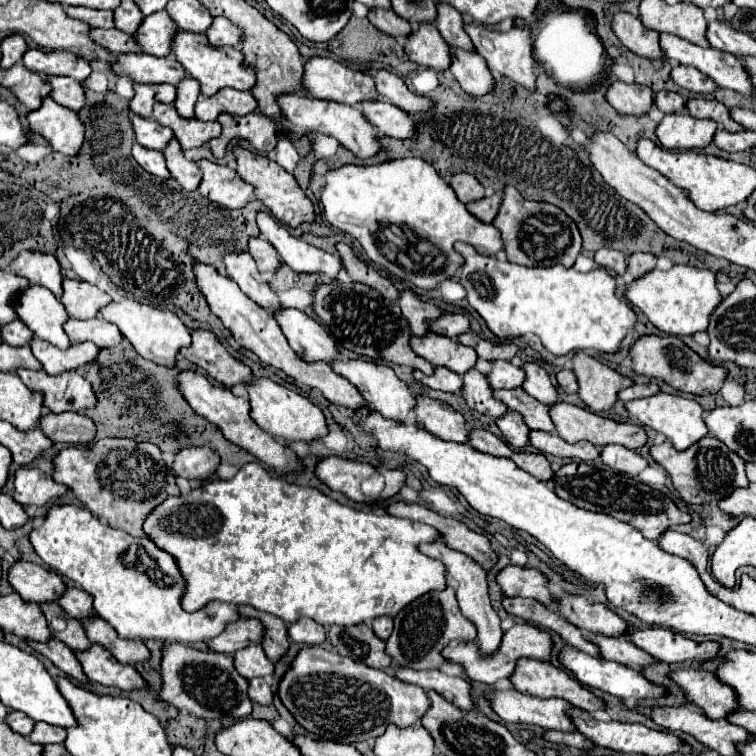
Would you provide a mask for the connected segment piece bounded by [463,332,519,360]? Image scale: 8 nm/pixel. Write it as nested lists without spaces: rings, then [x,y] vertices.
[[[469,332],[469,334],[463,336],[463,344],[475,348],[475,352],[479,354],[479,358],[485,358],[485,360],[511,360],[519,352],[519,346],[513,344],[513,342],[491,344],[489,340],[483,340],[483,338],[479,338],[473,332]]]

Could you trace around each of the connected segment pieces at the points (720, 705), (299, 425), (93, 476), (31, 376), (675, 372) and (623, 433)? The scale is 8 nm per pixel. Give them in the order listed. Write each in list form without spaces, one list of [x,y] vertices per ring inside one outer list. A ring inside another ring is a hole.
[[[679,668],[669,672],[669,678],[683,690],[685,698],[701,708],[707,718],[727,718],[727,710],[737,710],[735,692],[717,682],[711,672],[697,668]]]
[[[253,378],[251,382],[245,384],[249,392],[249,402],[251,402],[251,418],[271,436],[281,436],[285,440],[293,442],[311,442],[327,434],[327,424],[323,412],[311,404],[307,398],[301,394],[275,384],[269,378]]]
[[[103,438],[95,440],[87,448],[69,446],[53,458],[53,466],[55,482],[71,488],[83,506],[89,508],[97,518],[131,536],[147,538],[141,530],[145,514],[151,514],[151,508],[159,506],[163,498],[179,496],[175,476],[165,466],[161,450],[149,442]]]
[[[15,370],[29,390],[43,396],[43,406],[51,412],[79,412],[95,406],[95,394],[91,384],[75,370],[49,376],[45,370]]]
[[[641,336],[631,346],[631,358],[633,358],[633,370],[637,374],[645,374],[649,378],[659,378],[659,380],[667,382],[669,386],[673,386],[681,392],[695,394],[695,396],[719,392],[727,378],[727,370],[723,366],[705,362],[697,352],[693,352],[677,336]]]
[[[557,402],[555,406],[549,408],[551,410],[551,418],[555,422],[555,430],[557,434],[565,440],[565,442],[581,442],[587,440],[595,446],[607,446],[607,444],[623,444],[631,450],[639,450],[647,444],[647,432],[643,426],[635,426],[635,424],[625,424],[625,422],[615,422],[609,418],[603,418],[599,414],[593,414],[591,410],[573,406],[573,404],[565,404],[565,402]]]

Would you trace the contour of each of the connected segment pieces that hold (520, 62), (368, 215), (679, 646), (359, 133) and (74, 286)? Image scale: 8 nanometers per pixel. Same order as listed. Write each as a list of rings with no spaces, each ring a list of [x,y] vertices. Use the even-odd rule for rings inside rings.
[[[465,24],[465,32],[473,40],[475,50],[487,60],[489,70],[499,72],[501,76],[507,76],[509,80],[525,86],[531,90],[535,86],[537,78],[537,62],[533,58],[533,44],[531,44],[531,32],[527,26],[513,26],[509,32],[497,32],[489,30],[483,24]]]
[[[419,158],[391,160],[375,166],[343,166],[327,172],[325,180],[327,186],[321,192],[325,220],[333,228],[355,236],[371,262],[387,268],[397,278],[411,280],[417,288],[433,290],[461,270],[465,260],[453,248],[459,240],[473,244],[485,256],[495,256],[503,250],[499,230],[473,218],[465,204],[457,200],[453,188],[431,164]],[[375,234],[379,246],[375,246]]]
[[[629,626],[625,638],[629,642],[633,642],[635,646],[643,648],[645,652],[649,652],[653,658],[663,660],[667,664],[691,662],[695,658],[711,660],[719,652],[719,646],[715,642],[697,644],[697,642],[685,638],[683,634],[677,634],[677,632],[671,632],[671,630],[663,630],[659,626],[643,628],[643,630],[639,630],[635,626]]]
[[[285,94],[285,98],[279,98],[279,106],[291,126],[297,126],[303,132],[321,132],[327,136],[337,138],[345,148],[349,148],[359,158],[371,158],[379,152],[379,134],[375,126],[363,116],[359,106],[343,106],[337,102],[317,100],[309,98],[305,94]]]
[[[63,278],[63,294],[59,302],[65,306],[67,314],[73,318],[91,318],[103,308],[107,302],[111,302],[111,296],[101,292],[97,286],[83,282],[83,280],[71,280]]]

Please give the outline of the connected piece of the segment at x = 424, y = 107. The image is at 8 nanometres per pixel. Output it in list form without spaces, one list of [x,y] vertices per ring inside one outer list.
[[[379,70],[379,72],[375,74],[375,84],[377,84],[379,96],[381,96],[385,102],[395,104],[395,106],[399,106],[399,108],[405,110],[405,112],[423,114],[423,112],[431,110],[431,106],[435,104],[429,96],[419,96],[419,94],[411,92],[411,90],[407,88],[407,84],[403,82],[403,78],[399,78],[399,76],[393,74],[393,72]]]

